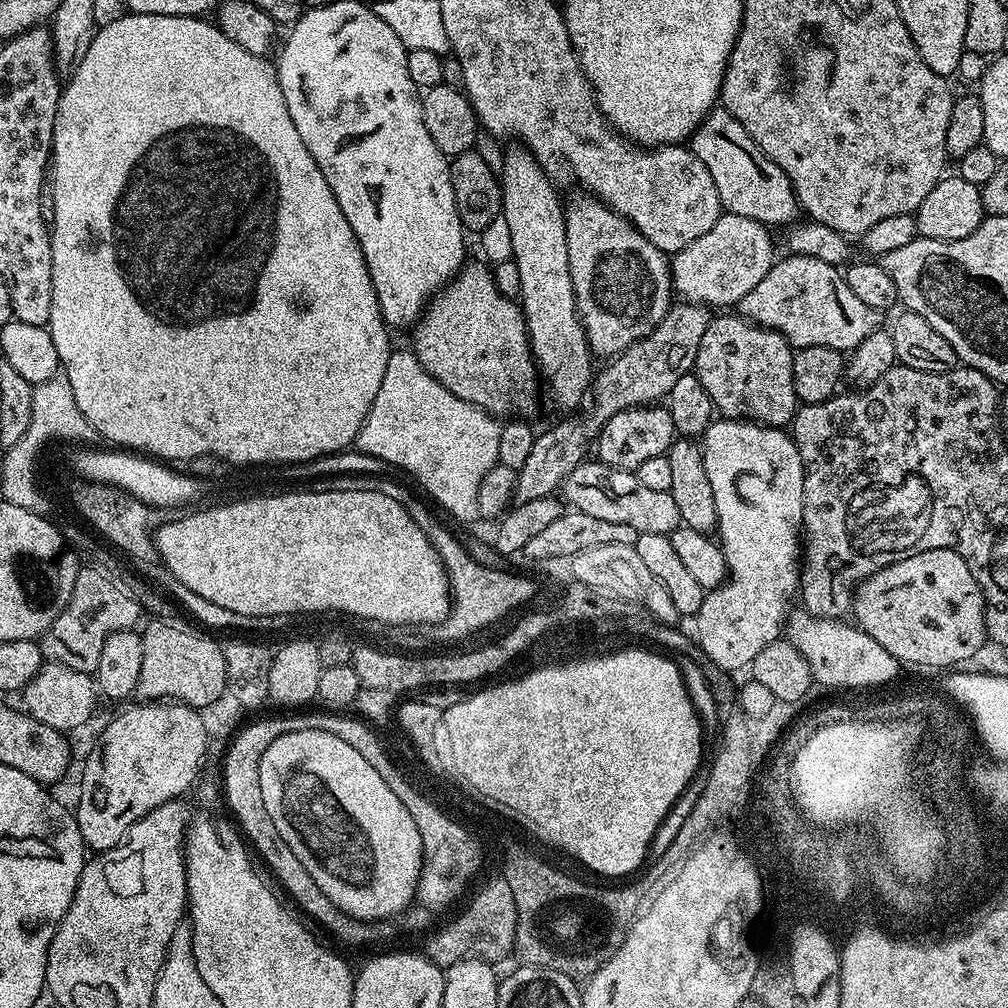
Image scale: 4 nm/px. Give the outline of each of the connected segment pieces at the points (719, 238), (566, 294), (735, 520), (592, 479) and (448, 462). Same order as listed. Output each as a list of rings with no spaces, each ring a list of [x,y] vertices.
[[[724,212],[718,222],[714,222],[714,226],[710,226],[710,230],[706,230],[706,234],[702,234],[702,238],[694,238],[694,242],[690,242],[690,246],[686,246],[681,252],[675,253],[671,257],[670,267],[672,270],[672,286],[675,295],[679,297],[685,304],[703,304],[712,310],[728,310],[731,306],[739,305],[742,298],[746,298],[746,294],[750,294],[750,290],[754,290],[754,286],[758,286],[758,282],[762,282],[762,278],[766,278],[766,274],[772,268],[774,261],[777,259],[778,253],[772,249],[772,236],[769,225],[760,224],[754,218],[742,218],[742,214],[734,214],[733,212]]]
[[[512,146],[508,153],[504,156],[504,165],[499,165],[498,175],[500,178],[500,193],[502,194],[502,215],[506,218],[506,223],[510,229],[510,246],[512,247],[512,261],[518,266],[518,275],[522,281],[522,290],[518,297],[518,303],[524,309],[524,321],[528,327],[528,347],[532,350],[532,358],[536,361],[536,367],[539,375],[542,377],[543,383],[546,385],[546,392],[552,395],[552,400],[560,408],[568,408],[567,410],[576,410],[585,403],[586,397],[592,387],[594,368],[592,363],[594,357],[592,348],[588,345],[588,339],[584,333],[583,326],[580,325],[580,315],[576,309],[576,299],[574,298],[574,282],[570,282],[570,262],[566,254],[566,222],[564,221],[565,205],[560,204],[560,196],[556,193],[556,188],[552,185],[549,173],[541,167],[540,163],[533,158],[531,152],[523,146]]]
[[[727,418],[713,419],[702,437],[704,449],[704,465],[706,474],[710,474],[710,487],[714,490],[714,506],[716,507],[715,531],[720,532],[718,543],[724,555],[724,565],[728,568],[726,582],[718,587],[705,591],[704,601],[694,618],[696,624],[695,639],[700,649],[727,672],[739,673],[739,668],[747,669],[758,658],[758,654],[766,647],[781,639],[786,628],[786,621],[793,607],[792,599],[795,601],[800,587],[800,570],[802,567],[802,529],[804,527],[804,507],[802,506],[802,494],[804,493],[804,460],[800,456],[800,446],[792,439],[784,428],[769,428],[767,424],[758,424],[746,420],[730,420]]]
[[[596,458],[585,459],[583,464],[570,470],[562,485],[562,500],[569,509],[590,514],[590,518],[602,518],[602,522],[619,522],[621,526],[634,526],[637,534],[666,536],[682,524],[678,506],[669,492],[649,490],[643,482],[638,482],[635,471],[627,472],[609,464],[601,464]]]
[[[391,351],[378,395],[356,436],[357,449],[386,460],[391,467],[408,472],[452,517],[460,522],[479,519],[478,490],[482,478],[499,463],[498,441],[501,423],[487,412],[446,390],[418,362],[414,352]]]

